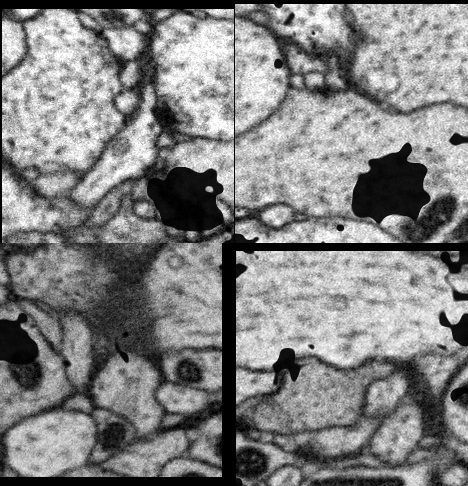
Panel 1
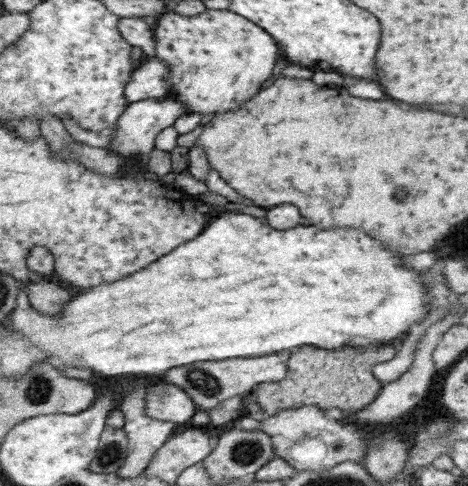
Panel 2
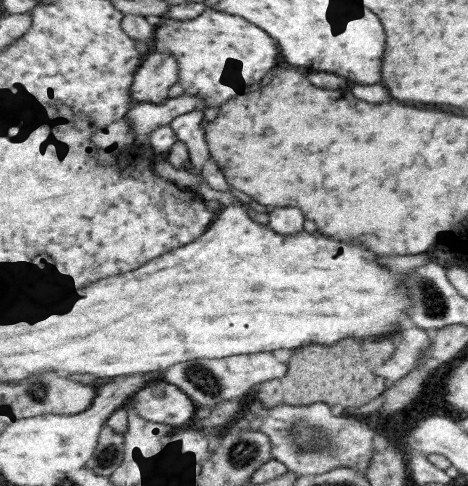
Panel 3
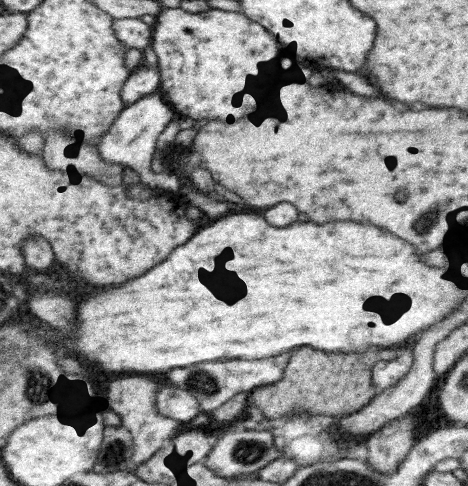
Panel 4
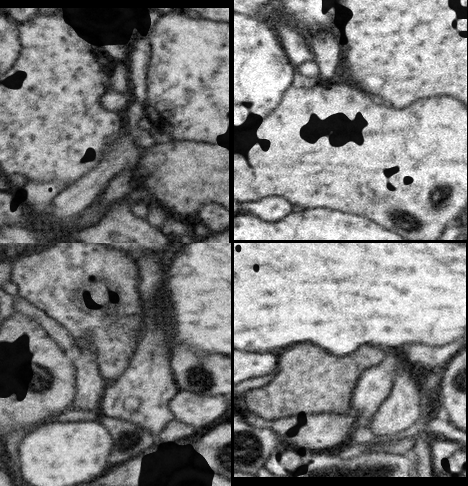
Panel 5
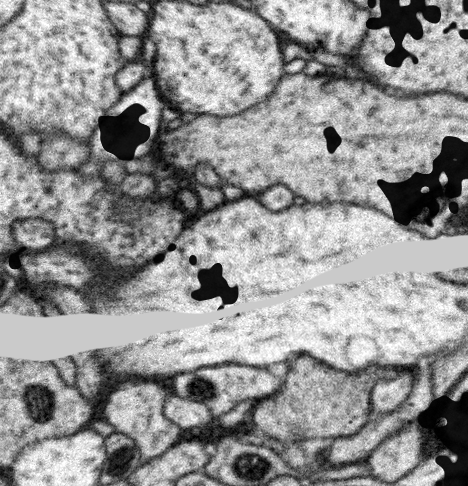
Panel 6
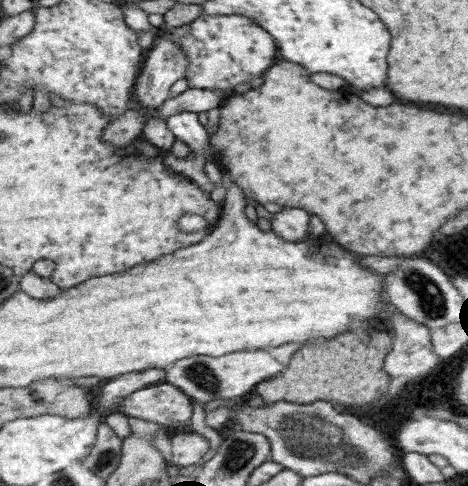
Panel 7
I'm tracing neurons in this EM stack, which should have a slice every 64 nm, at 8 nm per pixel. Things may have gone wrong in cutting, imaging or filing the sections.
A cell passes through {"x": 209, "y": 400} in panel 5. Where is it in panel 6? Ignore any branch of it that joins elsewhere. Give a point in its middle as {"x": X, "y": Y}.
{"x": 188, "y": 414}

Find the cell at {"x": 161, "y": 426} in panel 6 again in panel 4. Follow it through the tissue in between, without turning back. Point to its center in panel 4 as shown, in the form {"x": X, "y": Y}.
{"x": 134, "y": 397}

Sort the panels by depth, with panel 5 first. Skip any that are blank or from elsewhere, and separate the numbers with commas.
5, 1, 6, 4, 2, 3, 7

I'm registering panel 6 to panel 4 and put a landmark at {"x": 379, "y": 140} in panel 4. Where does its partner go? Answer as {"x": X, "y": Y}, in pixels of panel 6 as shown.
{"x": 378, "y": 127}

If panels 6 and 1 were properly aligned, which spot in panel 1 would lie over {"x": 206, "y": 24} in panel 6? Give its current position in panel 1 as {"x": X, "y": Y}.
{"x": 208, "y": 38}

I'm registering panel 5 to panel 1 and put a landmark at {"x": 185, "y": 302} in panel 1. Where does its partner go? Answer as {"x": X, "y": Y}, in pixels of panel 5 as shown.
{"x": 194, "y": 311}

